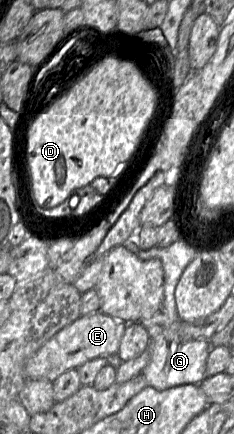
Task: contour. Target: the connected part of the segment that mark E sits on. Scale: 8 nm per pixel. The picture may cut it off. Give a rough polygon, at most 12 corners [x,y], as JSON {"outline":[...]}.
{"outline":[[79,317],[27,360],[27,379],[53,382],[115,357],[127,324]]}

